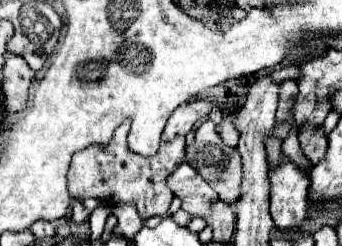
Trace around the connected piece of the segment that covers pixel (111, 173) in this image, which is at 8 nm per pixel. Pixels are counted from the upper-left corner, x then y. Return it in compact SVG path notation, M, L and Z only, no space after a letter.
M192 101L192 103L184 103L180 105L168 119L164 133L162 133L162 141L160 141L160 149L154 157L142 157L132 153L126 147L126 135L130 129L130 123L124 123L122 127L116 129L112 141L108 147L100 149L100 147L88 147L80 153L74 155L70 171L68 171L68 191L74 197L94 197L102 203L130 203L138 209L138 215L142 219L154 217L154 215L166 215L168 207L172 203L172 191L166 185L166 177L184 161L184 139L186 133L194 127L196 121L204 119L210 109L214 107L214 103L208 101Z

